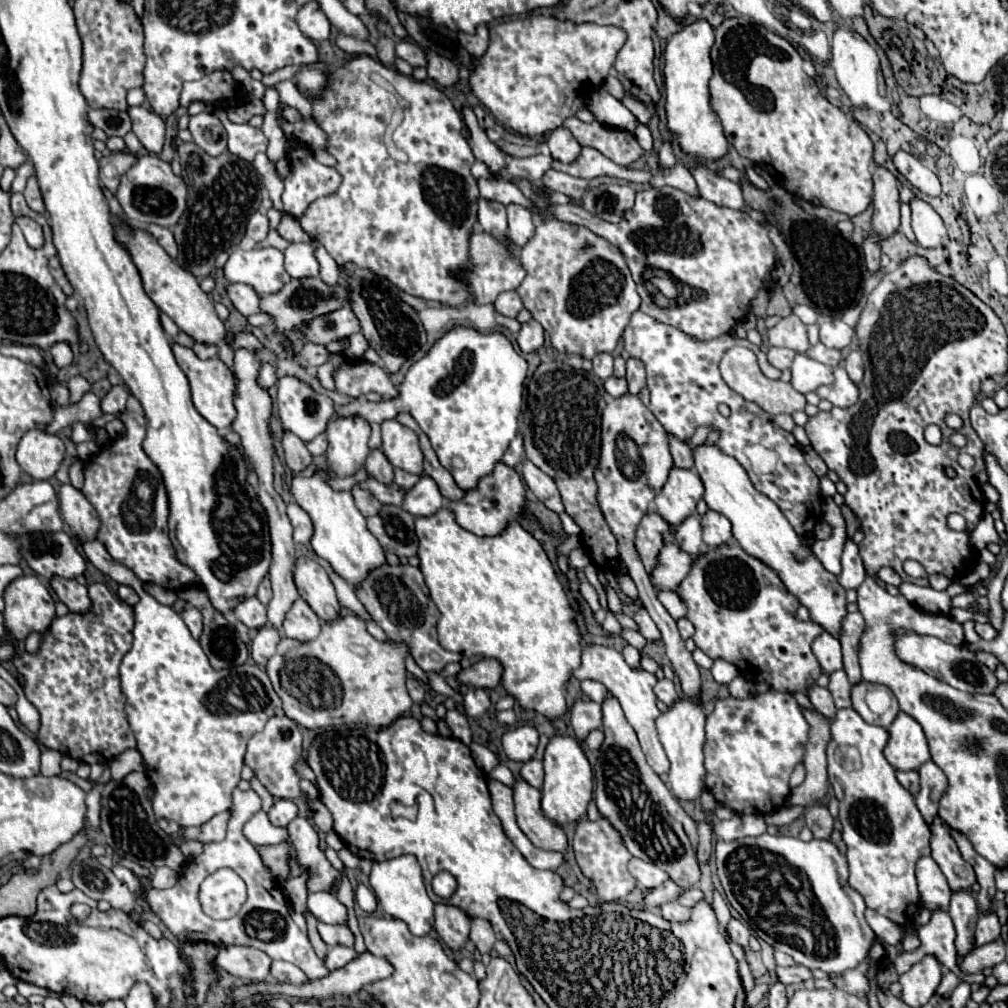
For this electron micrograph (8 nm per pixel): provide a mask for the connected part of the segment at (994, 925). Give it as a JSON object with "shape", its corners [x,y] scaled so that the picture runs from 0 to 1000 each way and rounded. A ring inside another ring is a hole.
{"shape":[[[988,907],[972,909],[970,919],[968,919],[968,927],[966,927],[968,938],[976,938],[980,935],[986,935],[990,929],[992,929],[992,915],[990,915]]]}

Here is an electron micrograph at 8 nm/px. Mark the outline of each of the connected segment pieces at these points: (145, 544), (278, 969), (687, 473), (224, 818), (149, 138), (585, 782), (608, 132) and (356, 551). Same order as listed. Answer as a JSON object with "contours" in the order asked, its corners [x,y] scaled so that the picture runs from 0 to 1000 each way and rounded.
{"contours":[[[[123,407],[119,411],[119,417],[125,423],[125,429],[113,437],[105,446],[99,448],[99,452],[93,452],[85,464],[83,464],[83,482],[81,490],[87,494],[87,498],[97,508],[97,514],[101,518],[101,524],[97,528],[97,536],[105,542],[107,550],[121,558],[125,563],[129,563],[141,577],[161,581],[165,585],[179,585],[187,579],[194,577],[194,569],[179,560],[173,554],[169,534],[167,534],[167,494],[161,480],[161,472],[157,464],[151,460],[151,456],[141,446],[141,437],[145,433],[145,415],[141,411],[135,411],[131,407]]],[[[272,952],[268,964],[270,964],[270,968],[272,968],[276,974],[300,976],[300,974],[306,972],[304,966],[302,966],[296,958],[292,958],[292,956],[288,956],[288,954],[280,954],[280,952]]],[[[667,464],[661,482],[651,492],[651,508],[665,524],[671,524],[685,510],[690,510],[690,500],[696,496],[698,482],[688,466]]],[[[224,804],[220,808],[214,808],[208,812],[208,815],[196,819],[196,821],[185,821],[185,823],[202,823],[202,835],[218,835],[224,829],[224,817],[228,813],[230,806]]],[[[133,105],[127,109],[131,117],[131,131],[137,135],[147,151],[159,153],[163,143],[163,119],[143,105]]],[[[550,730],[540,746],[540,764],[538,808],[554,819],[571,817],[581,812],[581,800],[587,794],[587,762],[575,742],[575,736],[565,730]]],[[[571,115],[562,117],[558,125],[563,127],[573,141],[589,141],[591,149],[599,151],[599,155],[603,155],[613,165],[625,165],[639,151],[637,145],[631,141],[631,137],[619,129],[603,127],[593,121],[581,123],[581,121],[575,121]]],[[[313,468],[310,474],[292,474],[290,492],[312,518],[312,532],[308,536],[312,550],[321,554],[329,562],[329,565],[349,583],[357,583],[367,565],[373,565],[375,562],[383,560],[381,544],[363,524],[363,514],[353,504],[349,490],[329,486],[323,480],[321,468]]]]}

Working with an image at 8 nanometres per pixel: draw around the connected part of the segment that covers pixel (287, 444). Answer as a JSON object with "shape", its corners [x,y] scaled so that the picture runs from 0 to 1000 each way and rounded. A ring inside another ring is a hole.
{"shape":[[[282,429],[280,442],[282,442],[282,450],[284,450],[284,462],[288,466],[298,468],[298,466],[302,466],[302,464],[308,462],[310,452],[308,452],[308,448],[304,446],[304,440],[298,435],[294,435],[288,429]]]}

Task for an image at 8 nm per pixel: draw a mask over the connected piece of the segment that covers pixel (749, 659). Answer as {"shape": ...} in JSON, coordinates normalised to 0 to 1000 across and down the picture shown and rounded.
{"shape":[[[718,540],[712,544],[706,544],[690,554],[690,558],[685,563],[685,569],[675,577],[671,585],[681,599],[681,613],[688,619],[690,627],[687,635],[690,641],[702,649],[704,653],[716,653],[732,663],[732,667],[752,679],[760,677],[764,685],[770,687],[802,687],[810,679],[810,673],[815,669],[815,663],[806,649],[804,641],[810,631],[815,629],[815,623],[806,617],[794,617],[790,615],[790,605],[792,605],[792,595],[786,591],[772,569],[764,565],[760,560],[750,556],[748,552],[740,550],[734,542],[730,540]]]}

